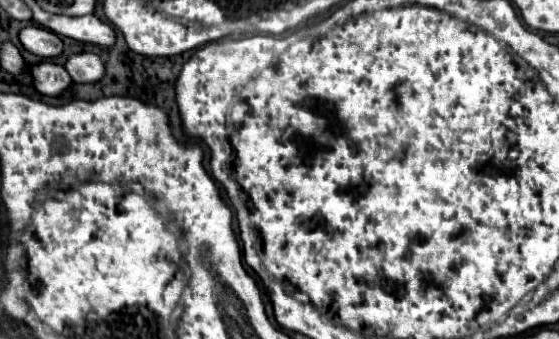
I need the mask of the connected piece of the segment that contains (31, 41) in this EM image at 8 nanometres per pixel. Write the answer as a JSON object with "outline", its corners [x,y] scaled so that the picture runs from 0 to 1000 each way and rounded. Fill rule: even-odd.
{"outline":[[[48,77],[34,94],[34,118],[55,159],[70,171],[98,171],[113,159],[113,124],[102,100],[73,77]]]}

